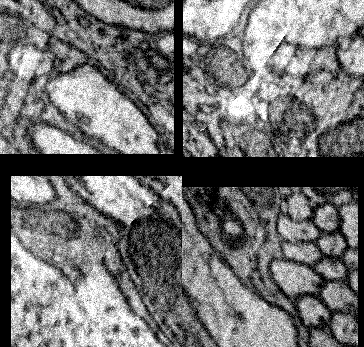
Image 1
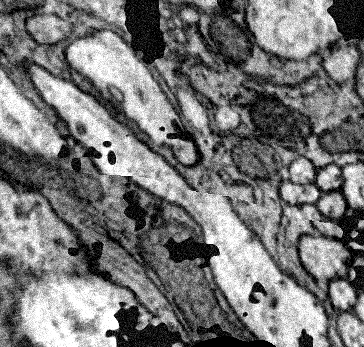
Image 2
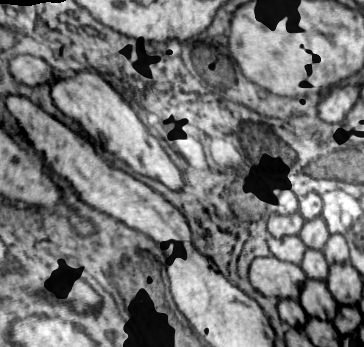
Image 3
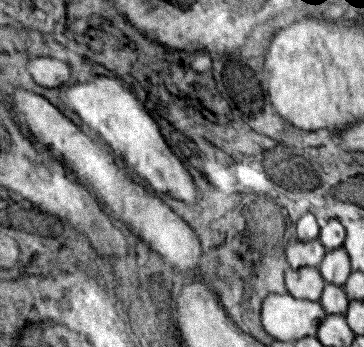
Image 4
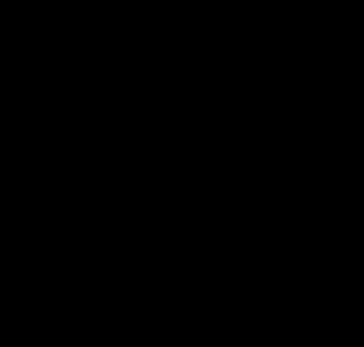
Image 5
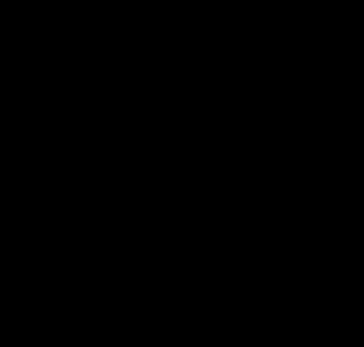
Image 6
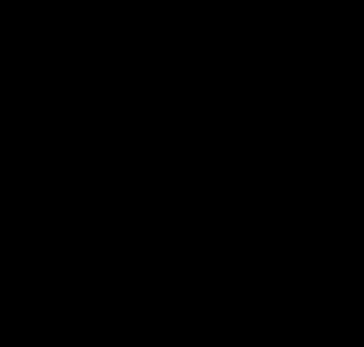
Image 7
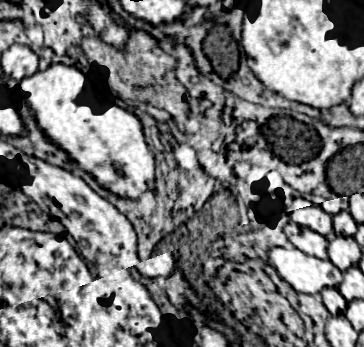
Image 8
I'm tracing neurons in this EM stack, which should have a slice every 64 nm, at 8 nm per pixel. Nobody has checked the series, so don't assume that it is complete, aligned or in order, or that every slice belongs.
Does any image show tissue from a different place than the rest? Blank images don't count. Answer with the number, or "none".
none

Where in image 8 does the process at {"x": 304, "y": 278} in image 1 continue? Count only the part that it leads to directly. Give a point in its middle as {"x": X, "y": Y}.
{"x": 303, "y": 273}

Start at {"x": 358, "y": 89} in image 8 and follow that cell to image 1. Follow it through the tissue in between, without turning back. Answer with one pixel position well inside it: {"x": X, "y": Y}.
{"x": 358, "y": 57}

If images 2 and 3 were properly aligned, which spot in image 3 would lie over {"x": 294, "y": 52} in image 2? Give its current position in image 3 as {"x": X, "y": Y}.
{"x": 283, "y": 88}

